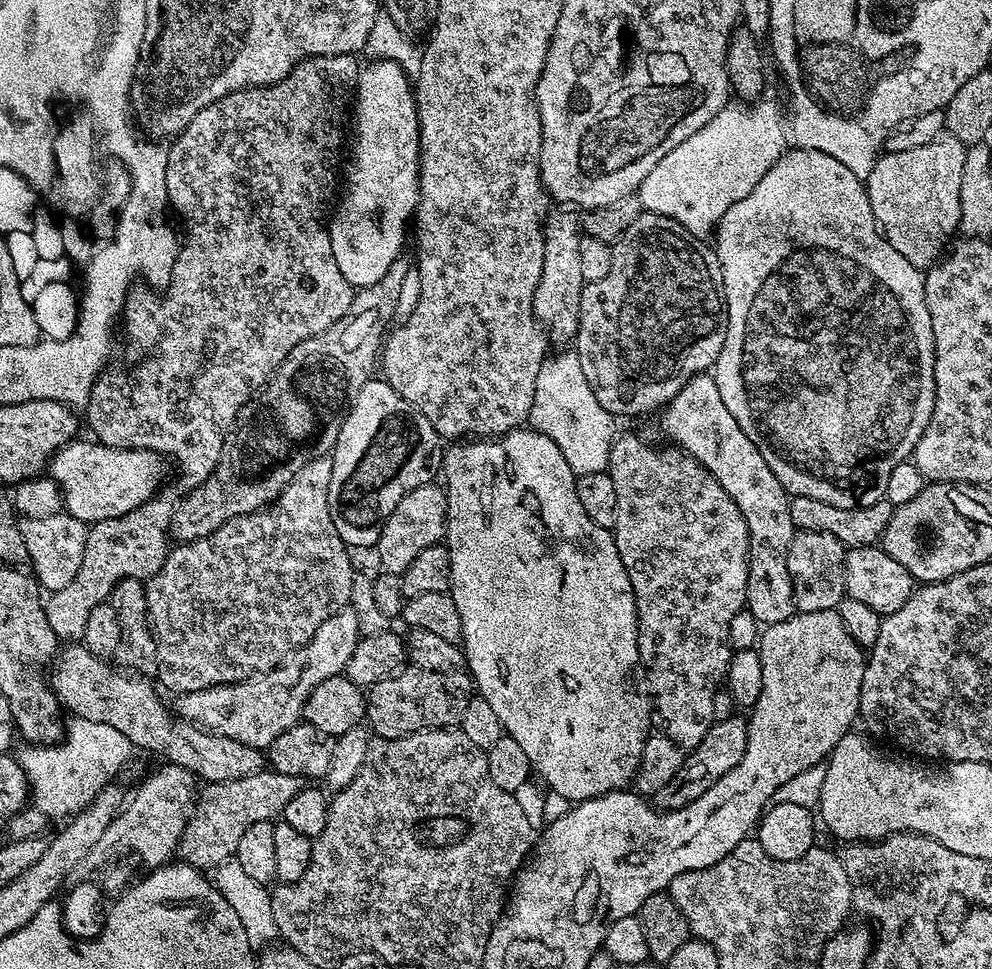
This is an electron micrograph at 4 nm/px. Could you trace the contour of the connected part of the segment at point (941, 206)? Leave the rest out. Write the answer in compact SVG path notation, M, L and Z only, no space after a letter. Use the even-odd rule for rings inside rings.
M942 134L914 150L885 151L870 170L866 181L870 210L874 210L874 218L890 246L915 268L931 268L957 235L966 156L961 140Z

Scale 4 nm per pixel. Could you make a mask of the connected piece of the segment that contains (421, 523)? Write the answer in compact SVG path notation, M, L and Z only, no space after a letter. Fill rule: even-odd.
M439 483L423 484L398 502L390 514L390 518L384 520L382 534L374 545L374 553L380 559L380 568L383 571L403 576L404 571L430 546L441 543L448 531L448 493ZM440 487L440 488L439 488Z

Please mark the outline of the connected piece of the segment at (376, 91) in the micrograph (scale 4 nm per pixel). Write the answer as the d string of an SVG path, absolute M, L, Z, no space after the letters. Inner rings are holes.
M372 60L369 65L369 68L365 67L361 71L354 89L356 153L352 156L352 169L348 172L348 185L345 188L343 185L342 195L339 197L338 203L331 213L330 223L328 224L330 246L334 250L334 262L338 262L338 270L342 270L342 274L346 277L346 282L350 282L353 289L356 290L365 288L366 286L374 286L374 282L378 282L378 278L382 278L382 274L386 274L386 270L390 270L390 266L394 266L396 259L405 251L404 231L407 228L409 231L410 221L416 214L416 203L420 201L420 119L416 113L416 97L414 95L413 81L409 80L408 76L402 70L402 66L398 66L389 60Z

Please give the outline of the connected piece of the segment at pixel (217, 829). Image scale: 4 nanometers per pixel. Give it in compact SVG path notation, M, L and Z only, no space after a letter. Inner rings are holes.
M260 770L251 776L221 784L205 783L199 789L192 815L184 827L178 849L179 859L201 870L219 868L235 857L242 834L246 834L254 822L275 821L283 813L286 802L290 802L290 798L294 798L294 794L298 794L305 784L300 776L271 770Z

